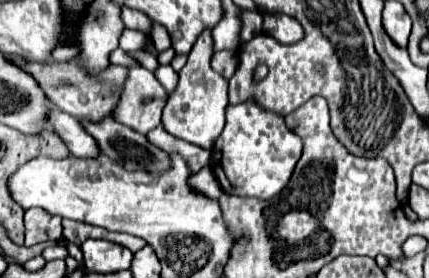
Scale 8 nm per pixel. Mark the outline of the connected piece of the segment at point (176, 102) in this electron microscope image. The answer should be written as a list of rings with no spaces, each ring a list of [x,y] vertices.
[[[206,29],[194,43],[188,55],[188,63],[180,71],[180,81],[176,89],[168,95],[168,101],[162,111],[162,127],[170,131],[170,135],[204,149],[212,149],[216,139],[220,137],[226,123],[226,107],[228,107],[228,79],[210,67],[210,57],[212,57],[212,33]]]

